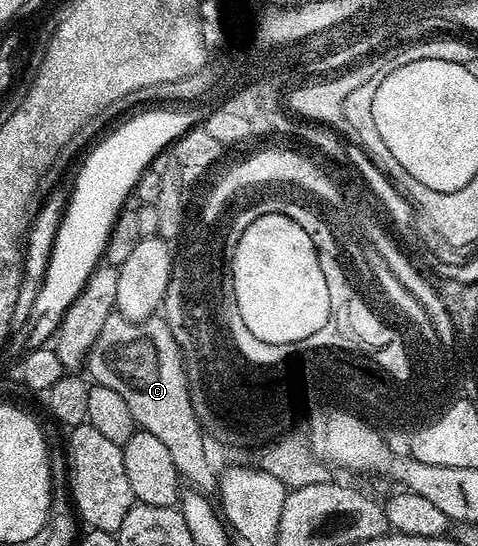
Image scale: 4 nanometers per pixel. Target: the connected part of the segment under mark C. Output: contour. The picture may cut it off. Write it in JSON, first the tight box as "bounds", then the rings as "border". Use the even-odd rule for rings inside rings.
{"bounds":[85,311,217,495],"border":[[[118,311],[112,313],[109,319],[105,319],[105,327],[101,327],[101,335],[97,335],[97,343],[93,343],[89,351],[85,373],[92,382],[110,387],[111,390],[117,391],[117,395],[121,395],[121,399],[125,399],[129,411],[133,411],[136,426],[144,433],[157,435],[157,439],[165,443],[169,456],[173,458],[173,467],[177,467],[180,478],[186,484],[187,481],[191,484],[188,486],[208,495],[216,492],[217,469],[211,466],[211,461],[207,458],[209,445],[205,440],[205,430],[191,415],[188,404],[187,369],[183,353],[179,349],[173,331],[162,316],[146,317],[143,321],[130,321]]]}

